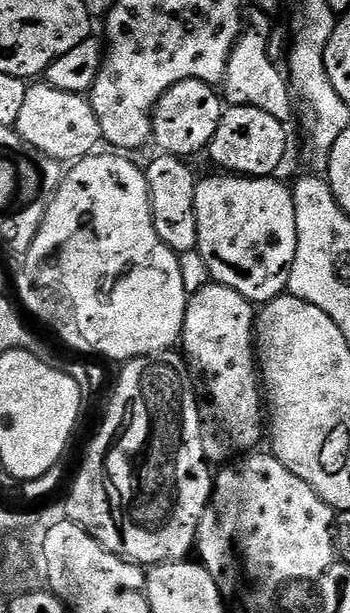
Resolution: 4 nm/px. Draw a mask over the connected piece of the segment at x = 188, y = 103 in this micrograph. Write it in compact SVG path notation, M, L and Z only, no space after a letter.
M190 79L173 85L159 98L151 116L151 137L154 146L159 146L158 150L162 154L180 157L191 157L187 155L202 152L211 144L213 133L217 133L217 125L224 110L224 100L212 84Z

